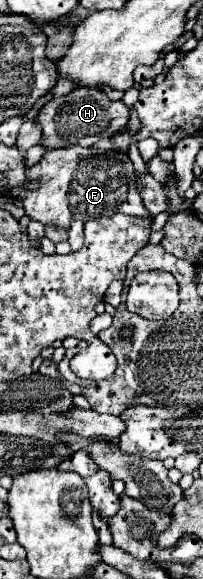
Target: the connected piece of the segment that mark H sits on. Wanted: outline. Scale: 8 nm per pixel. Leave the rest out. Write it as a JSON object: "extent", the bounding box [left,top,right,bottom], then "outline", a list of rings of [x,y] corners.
{"extent":[37,87,129,149],"outline":[[[77,87],[65,97],[47,101],[37,119],[43,127],[41,143],[45,143],[49,149],[69,147],[69,145],[93,147],[97,141],[115,135],[119,129],[125,129],[129,121],[129,109],[125,107],[123,101],[111,101],[99,89]]]}

